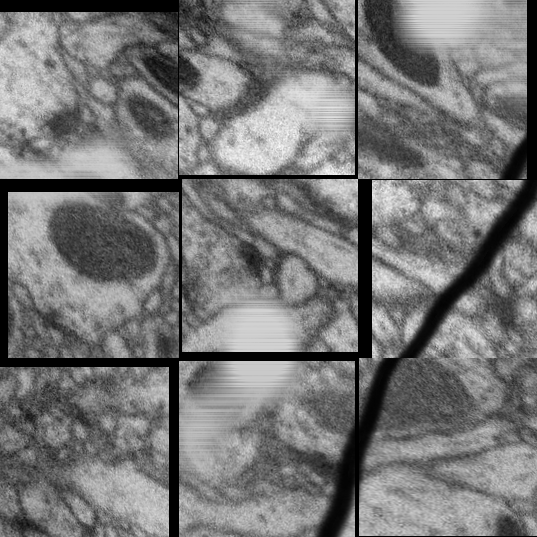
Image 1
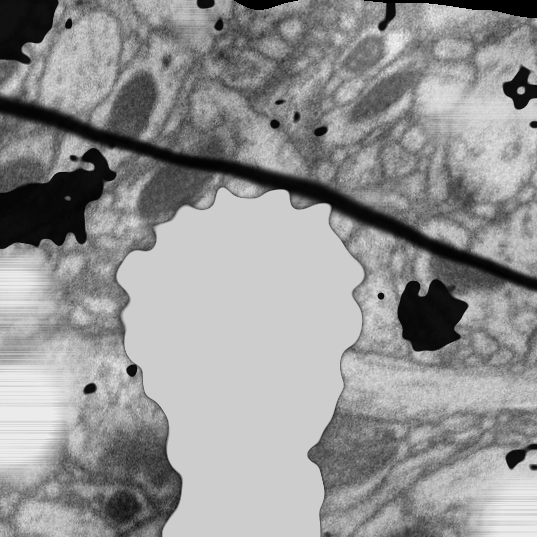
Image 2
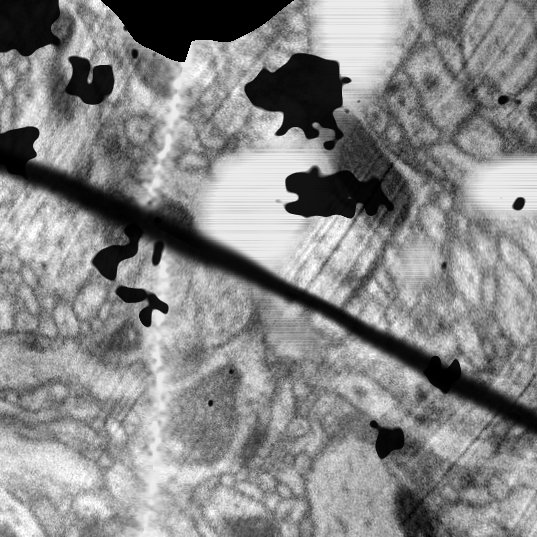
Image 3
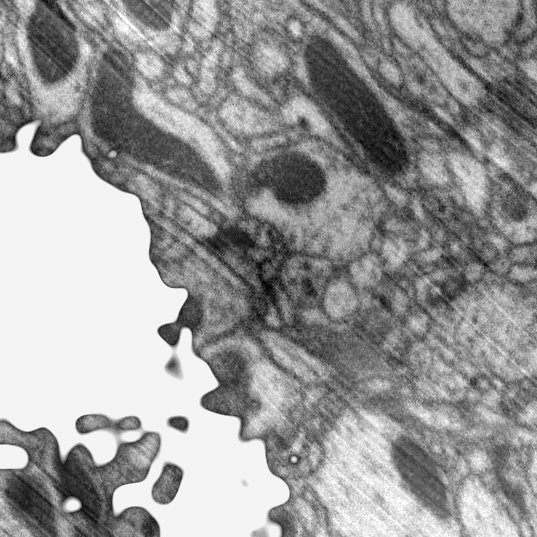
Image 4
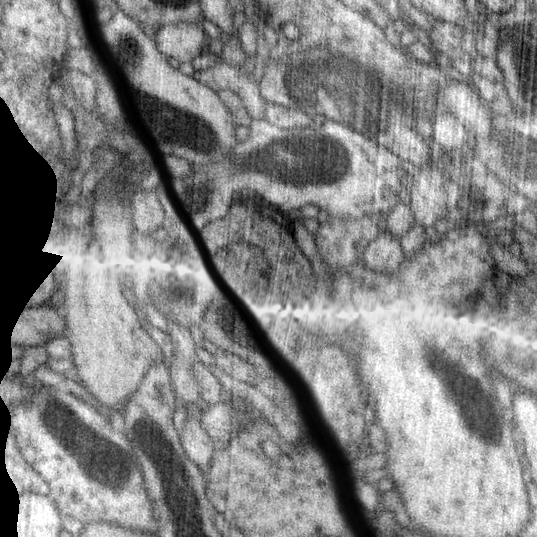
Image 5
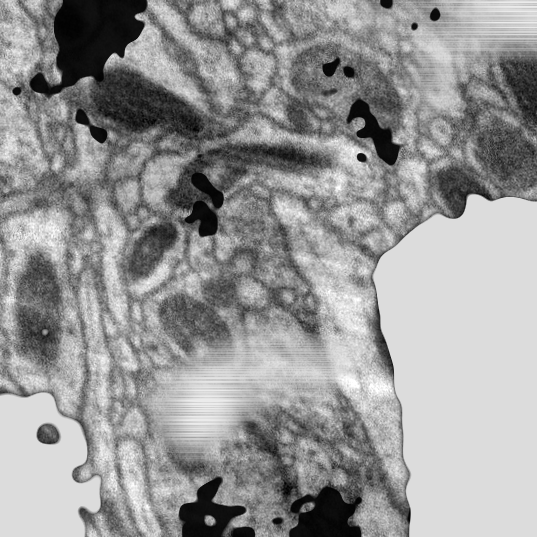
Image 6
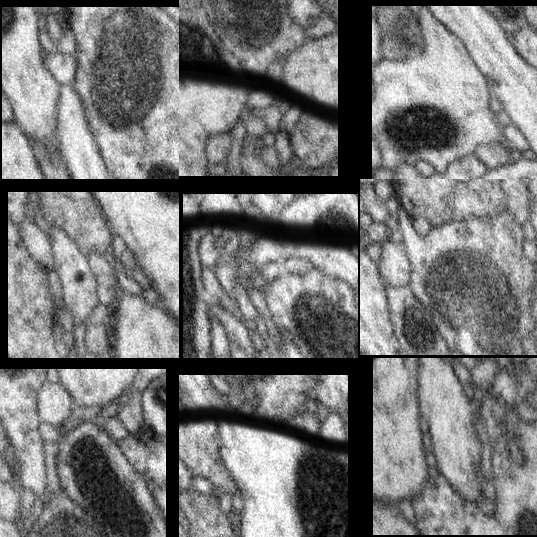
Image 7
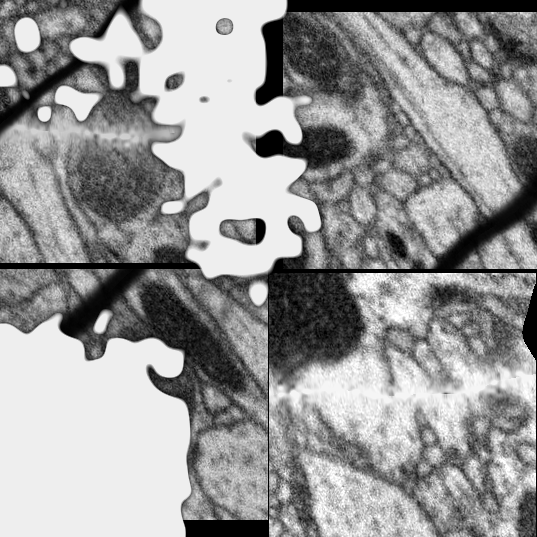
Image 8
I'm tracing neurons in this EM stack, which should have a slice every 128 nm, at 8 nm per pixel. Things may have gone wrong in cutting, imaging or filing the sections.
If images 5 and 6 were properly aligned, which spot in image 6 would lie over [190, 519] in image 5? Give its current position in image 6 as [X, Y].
[121, 519]

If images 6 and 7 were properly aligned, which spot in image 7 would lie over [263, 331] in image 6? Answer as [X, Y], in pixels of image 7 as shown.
[198, 524]

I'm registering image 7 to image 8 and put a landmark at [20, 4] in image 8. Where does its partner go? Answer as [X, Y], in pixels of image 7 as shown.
[212, 237]

